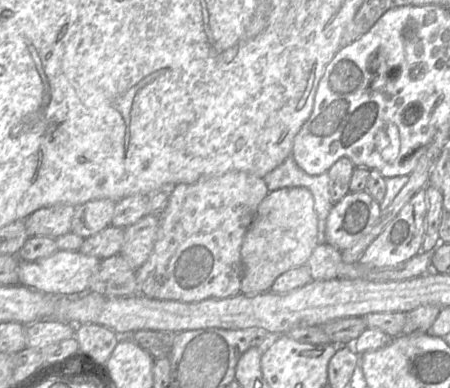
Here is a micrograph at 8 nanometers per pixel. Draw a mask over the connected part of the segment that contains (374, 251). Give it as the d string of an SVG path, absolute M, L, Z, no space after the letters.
M421 188L368 246L358 262L373 267L390 267L401 264L418 254L422 250L425 236L427 210L427 191L426 188Z

